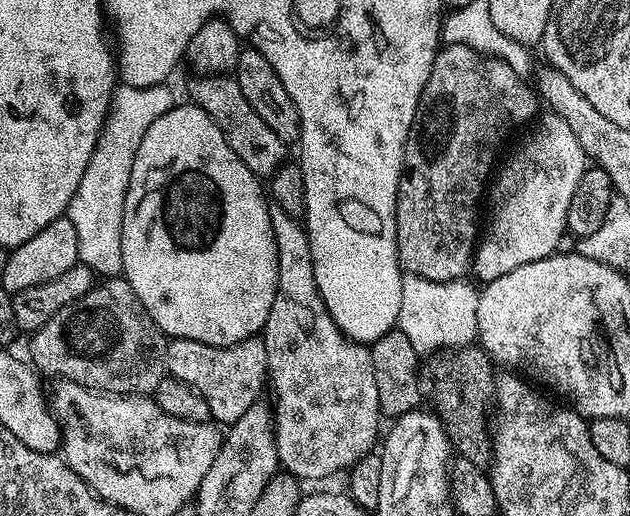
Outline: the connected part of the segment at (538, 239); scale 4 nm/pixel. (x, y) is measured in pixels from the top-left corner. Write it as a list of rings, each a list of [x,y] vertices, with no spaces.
[[[546,114],[538,116],[537,122],[530,128],[531,136],[512,153],[511,159],[504,161],[503,168],[501,163],[490,184],[491,220],[488,223],[486,220],[482,228],[473,260],[473,275],[480,279],[480,284],[492,283],[497,281],[497,277],[513,273],[513,269],[521,265],[529,265],[547,255],[556,254],[558,247],[555,246],[562,241],[567,231],[569,201],[573,198],[573,192],[577,190],[577,181],[581,181],[581,177],[587,171],[589,160],[585,149],[581,149],[581,141],[577,141],[573,129],[569,129],[566,121],[560,115]]]

